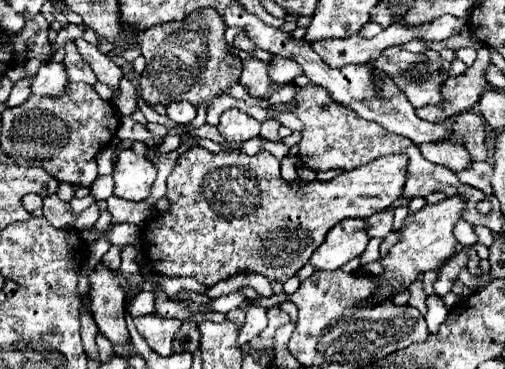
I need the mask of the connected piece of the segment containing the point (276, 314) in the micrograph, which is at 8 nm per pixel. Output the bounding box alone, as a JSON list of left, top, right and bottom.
[259,308,289,338]

